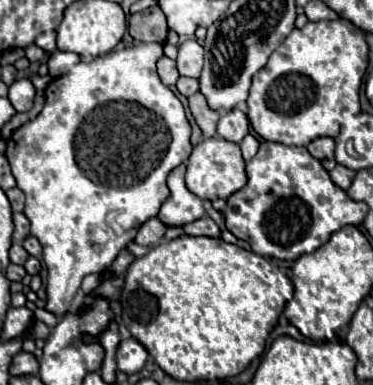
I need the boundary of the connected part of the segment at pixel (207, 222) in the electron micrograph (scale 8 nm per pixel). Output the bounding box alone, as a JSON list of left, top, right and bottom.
[184,216,220,238]

